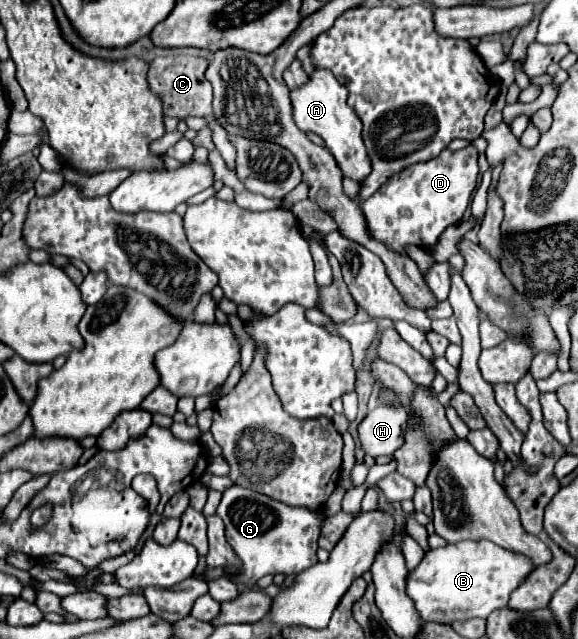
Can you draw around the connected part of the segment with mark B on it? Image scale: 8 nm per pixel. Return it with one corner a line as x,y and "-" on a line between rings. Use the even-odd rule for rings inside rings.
463,541
455,545
445,545
439,549
431,549
425,553
419,567
407,575
407,595
415,601
415,607
425,623
451,623
465,621
473,617
489,617
495,609
507,607
511,593
535,571
535,565
529,557
519,555
509,549
501,549
489,541

